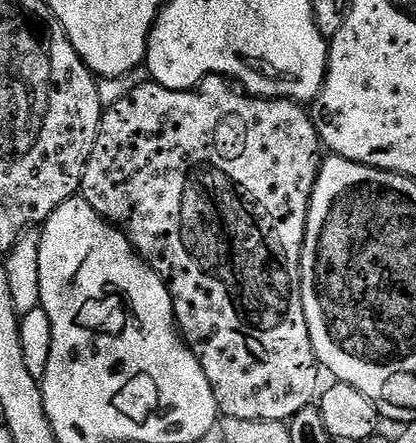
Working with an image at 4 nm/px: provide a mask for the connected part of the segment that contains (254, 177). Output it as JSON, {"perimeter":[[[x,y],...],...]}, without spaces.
{"perimeter":[[[209,75],[193,91],[164,89],[159,83],[151,81],[132,89],[128,97],[120,97],[116,105],[102,112],[96,145],[82,174],[81,198],[86,199],[102,218],[124,232],[139,257],[166,282],[174,302],[174,317],[179,332],[191,353],[200,361],[200,369],[204,369],[204,377],[208,377],[208,385],[212,385],[218,410],[225,417],[239,418],[240,421],[286,423],[300,413],[300,409],[311,406],[319,394],[320,364],[312,349],[308,321],[304,317],[300,261],[312,189],[318,184],[318,168],[322,166],[323,158],[324,148],[318,130],[314,127],[311,112],[303,104],[290,99],[260,99],[247,95],[231,86],[221,75]]]}

